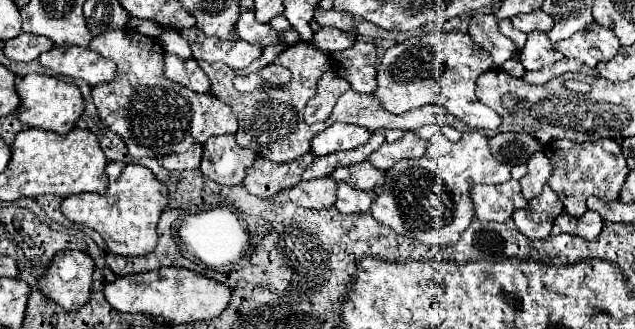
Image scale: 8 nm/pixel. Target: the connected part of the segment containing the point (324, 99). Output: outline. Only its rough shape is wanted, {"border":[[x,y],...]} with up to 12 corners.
{"border":[[326,71],[307,103],[305,123],[325,121],[349,81]]}

